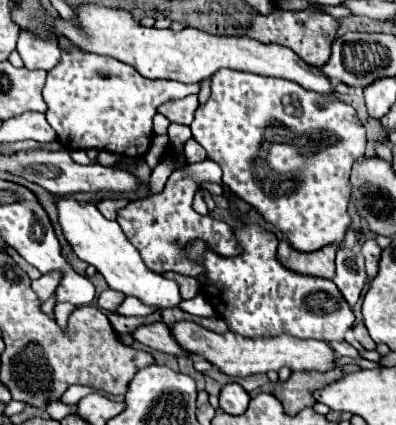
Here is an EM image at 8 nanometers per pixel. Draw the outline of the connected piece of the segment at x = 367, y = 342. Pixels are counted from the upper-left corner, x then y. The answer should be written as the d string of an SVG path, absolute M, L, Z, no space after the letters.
M357 323L353 331L355 331L355 339L357 339L365 349L375 349L375 347L377 347L377 345L375 345L375 341L369 337L367 327L365 327L363 323Z

